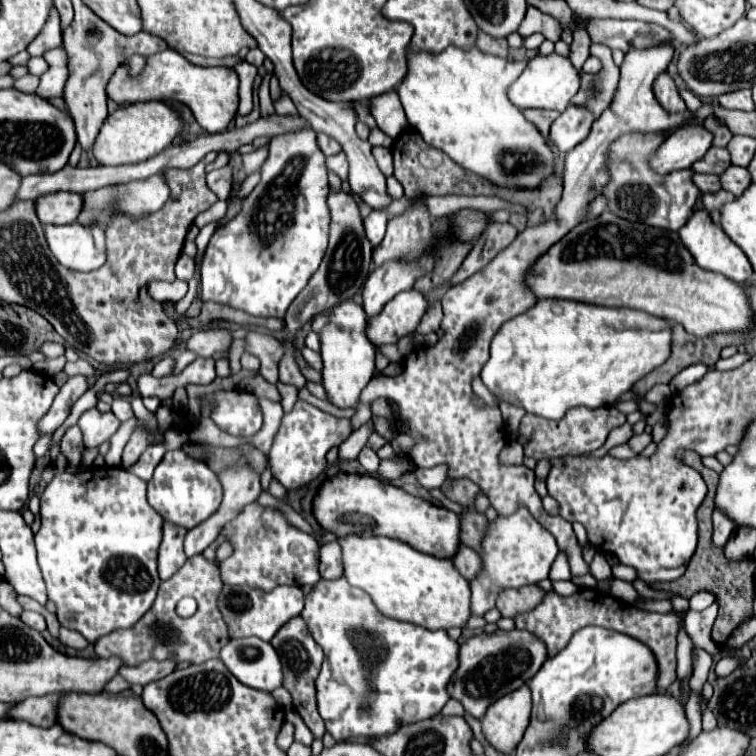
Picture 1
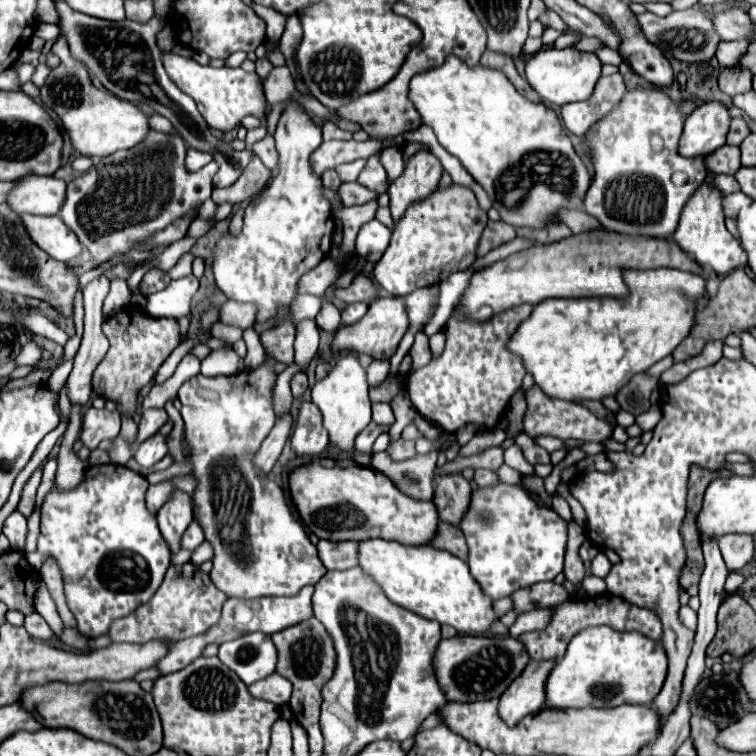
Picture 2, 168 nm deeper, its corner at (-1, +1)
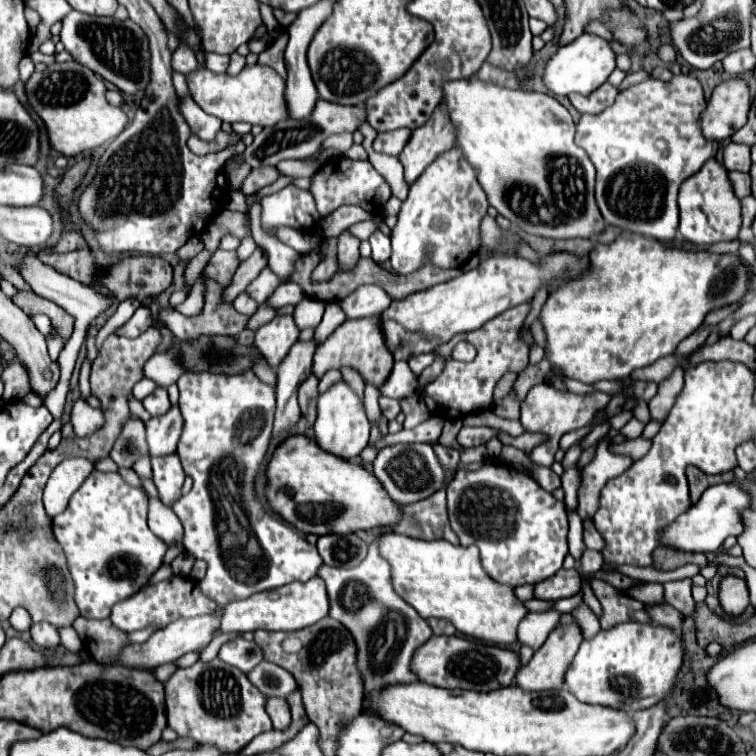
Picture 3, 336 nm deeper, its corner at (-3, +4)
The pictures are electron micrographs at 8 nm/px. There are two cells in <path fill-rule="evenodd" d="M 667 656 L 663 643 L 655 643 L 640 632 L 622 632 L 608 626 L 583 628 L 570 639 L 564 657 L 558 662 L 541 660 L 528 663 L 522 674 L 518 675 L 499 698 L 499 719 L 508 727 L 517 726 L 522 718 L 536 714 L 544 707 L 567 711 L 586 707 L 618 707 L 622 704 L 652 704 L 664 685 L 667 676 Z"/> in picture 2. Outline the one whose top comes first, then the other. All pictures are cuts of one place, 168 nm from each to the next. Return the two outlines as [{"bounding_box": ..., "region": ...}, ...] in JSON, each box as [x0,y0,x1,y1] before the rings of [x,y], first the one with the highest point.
[{"bounding_box":[545,625,667,711],"region":[[[604,625],[583,628],[570,639],[564,657],[546,677],[545,707],[567,711],[652,704],[664,685],[667,668],[663,643],[655,643],[640,632],[616,631]]]},{"bounding_box":[499,660,554,727],"region":[[[531,660],[500,696],[499,719],[508,727],[517,726],[522,718],[534,715],[545,707],[546,677],[554,664],[553,661]]]}]

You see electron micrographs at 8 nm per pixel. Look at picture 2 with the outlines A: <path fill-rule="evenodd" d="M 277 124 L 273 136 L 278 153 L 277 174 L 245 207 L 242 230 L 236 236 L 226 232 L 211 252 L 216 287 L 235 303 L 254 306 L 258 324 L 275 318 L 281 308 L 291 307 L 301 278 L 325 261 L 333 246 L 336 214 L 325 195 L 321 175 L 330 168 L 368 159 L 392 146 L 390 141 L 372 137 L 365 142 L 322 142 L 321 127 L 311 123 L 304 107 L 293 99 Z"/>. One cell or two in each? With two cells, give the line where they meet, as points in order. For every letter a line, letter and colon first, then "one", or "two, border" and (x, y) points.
A: two, border (322, 142), (309, 158), (313, 170), (320, 176)

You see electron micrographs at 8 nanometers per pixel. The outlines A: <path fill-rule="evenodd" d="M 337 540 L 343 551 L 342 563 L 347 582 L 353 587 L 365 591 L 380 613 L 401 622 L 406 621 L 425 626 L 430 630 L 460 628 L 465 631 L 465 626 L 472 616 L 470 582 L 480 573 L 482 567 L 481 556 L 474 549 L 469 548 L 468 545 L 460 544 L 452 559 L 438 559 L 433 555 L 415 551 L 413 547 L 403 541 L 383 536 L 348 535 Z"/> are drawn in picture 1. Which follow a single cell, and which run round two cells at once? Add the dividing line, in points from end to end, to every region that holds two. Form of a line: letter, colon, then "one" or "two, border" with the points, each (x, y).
A: two, border (452, 559), (452, 563), (458, 572), (469, 582)

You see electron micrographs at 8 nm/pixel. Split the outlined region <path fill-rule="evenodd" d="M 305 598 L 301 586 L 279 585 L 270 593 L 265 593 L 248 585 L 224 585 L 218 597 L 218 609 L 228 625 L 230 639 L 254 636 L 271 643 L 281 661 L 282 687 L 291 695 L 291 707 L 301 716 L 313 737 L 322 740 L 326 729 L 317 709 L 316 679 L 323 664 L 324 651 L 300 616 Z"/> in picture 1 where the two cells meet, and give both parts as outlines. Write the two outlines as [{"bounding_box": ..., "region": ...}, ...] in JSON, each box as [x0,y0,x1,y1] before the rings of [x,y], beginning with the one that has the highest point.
[{"bounding_box":[218,585,305,642],"region":[[[224,585],[218,597],[218,609],[228,625],[230,639],[254,636],[268,642],[287,621],[300,616],[305,598],[301,586],[279,585],[270,593],[265,593],[248,585]]]},{"bounding_box":[268,616,325,739],"region":[[[301,616],[293,617],[268,641],[277,651],[282,666],[282,687],[291,695],[292,708],[304,721],[315,739],[323,739],[325,724],[318,713],[316,701],[316,679],[324,660],[323,648],[311,636],[309,626]]]}]

